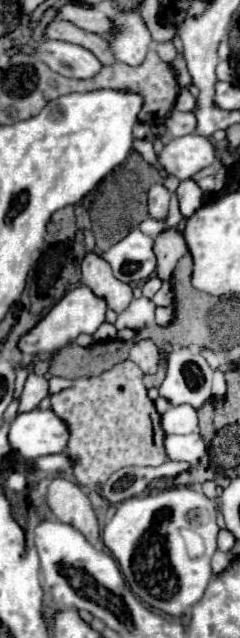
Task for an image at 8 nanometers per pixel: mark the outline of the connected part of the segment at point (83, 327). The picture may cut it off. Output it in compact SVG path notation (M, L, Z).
M88 286L72 288L32 330L28 330L24 336L20 336L18 350L24 356L38 354L38 352L52 354L52 352L60 350L62 346L74 342L78 338L78 334L94 334L98 330L98 326L104 322L104 314L106 314L106 302L102 302L102 298L94 296Z

